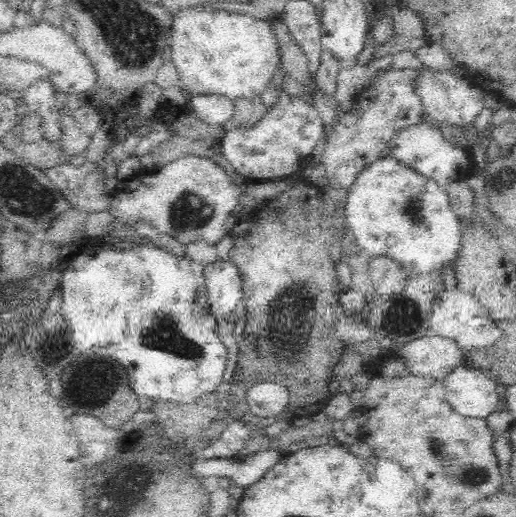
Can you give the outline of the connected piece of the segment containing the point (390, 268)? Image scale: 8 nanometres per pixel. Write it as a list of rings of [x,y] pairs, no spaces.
[[[380,256],[370,259],[369,278],[378,296],[399,295],[410,279],[410,272],[388,256]]]

